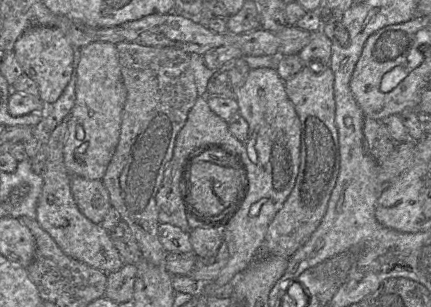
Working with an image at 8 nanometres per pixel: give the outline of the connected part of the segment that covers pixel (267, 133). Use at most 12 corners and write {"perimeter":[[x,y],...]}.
{"perimeter":[[274,68],[235,97],[249,190],[222,230],[234,282],[259,258],[300,164],[301,123]]}

